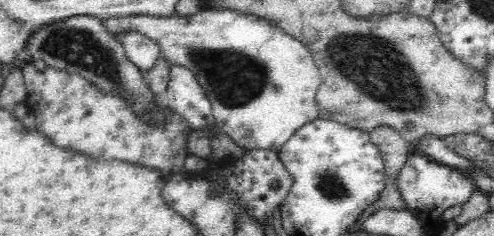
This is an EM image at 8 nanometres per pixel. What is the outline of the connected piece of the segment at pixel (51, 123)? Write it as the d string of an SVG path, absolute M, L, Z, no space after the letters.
M32 62L21 69L27 91L24 102L36 116L38 132L48 136L52 144L78 150L94 158L141 164L160 170L168 177L176 177L184 170L182 162L188 155L188 145L184 139L187 139L190 125L170 108L165 112L167 123L152 127L132 113L124 98L100 92L92 83L76 74L65 74L50 66L44 72L39 72Z

